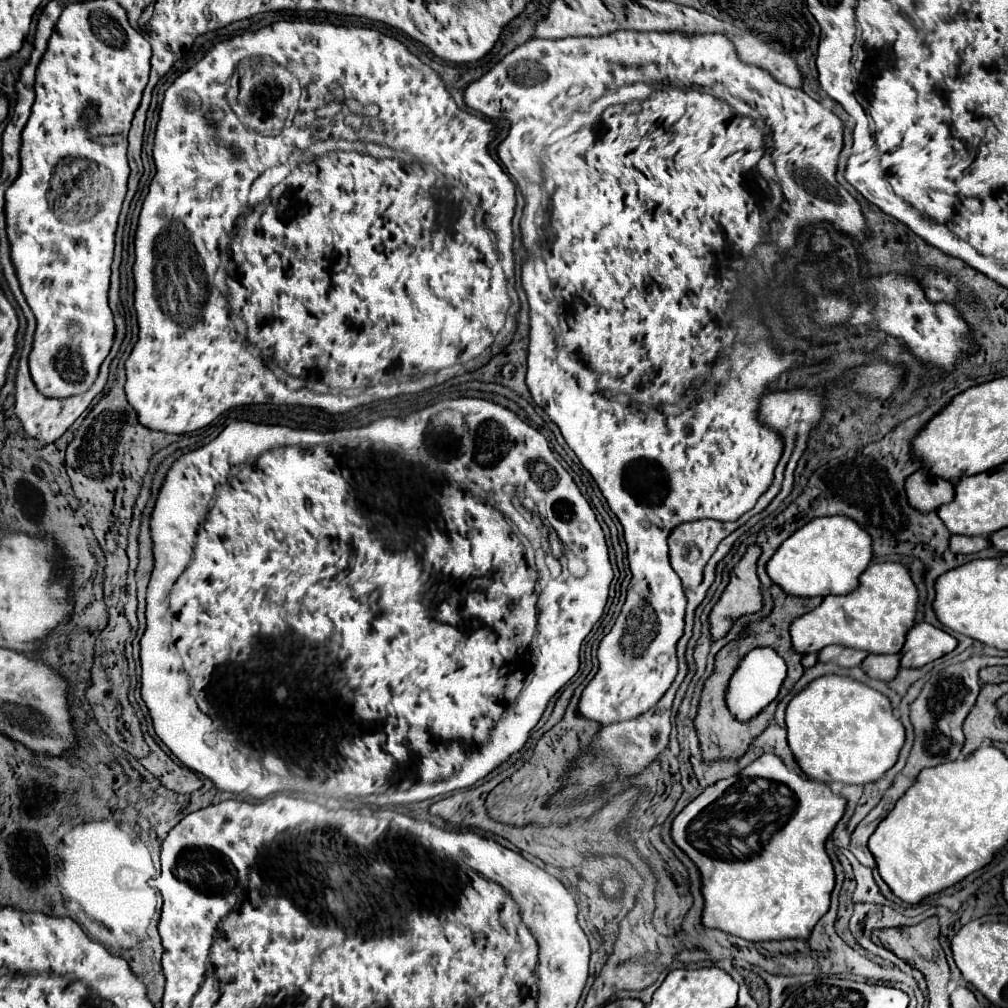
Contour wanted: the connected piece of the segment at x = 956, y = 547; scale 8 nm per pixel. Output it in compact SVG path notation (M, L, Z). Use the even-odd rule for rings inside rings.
M953 535L951 537L951 549L953 553L979 553L983 549L987 549L991 543L987 537L965 537L965 535Z

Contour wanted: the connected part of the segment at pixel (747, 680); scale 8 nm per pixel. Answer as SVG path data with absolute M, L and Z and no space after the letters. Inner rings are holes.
M753 649L753 653L747 653L729 683L729 709L733 709L733 715L741 717L741 721L755 717L761 709L765 709L765 705L769 705L777 697L785 675L785 661L773 649Z

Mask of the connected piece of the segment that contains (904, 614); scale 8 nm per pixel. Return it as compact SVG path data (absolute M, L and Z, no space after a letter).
M871 563L861 585L849 595L829 595L823 603L791 625L793 649L801 655L817 653L827 645L851 645L869 653L899 653L907 631L915 625L919 593L911 571L903 563Z

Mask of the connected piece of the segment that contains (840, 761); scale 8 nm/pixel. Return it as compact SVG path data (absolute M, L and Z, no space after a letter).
M823 675L797 693L785 711L789 747L803 773L815 781L841 781L847 785L865 785L877 781L891 769L905 743L905 727L893 715L891 701L841 675Z

